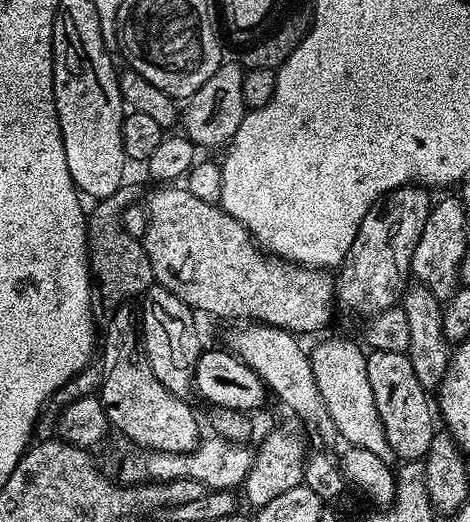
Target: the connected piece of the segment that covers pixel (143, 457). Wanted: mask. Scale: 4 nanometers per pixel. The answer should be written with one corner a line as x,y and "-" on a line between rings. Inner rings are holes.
220,437
202,438
192,451
183,453
163,453
148,449
129,449
117,467
116,478
125,485
136,485
142,481
166,483
176,479
194,479
207,489
215,491
237,489
244,484
249,467
253,464
254,452
248,451
245,443
233,443

